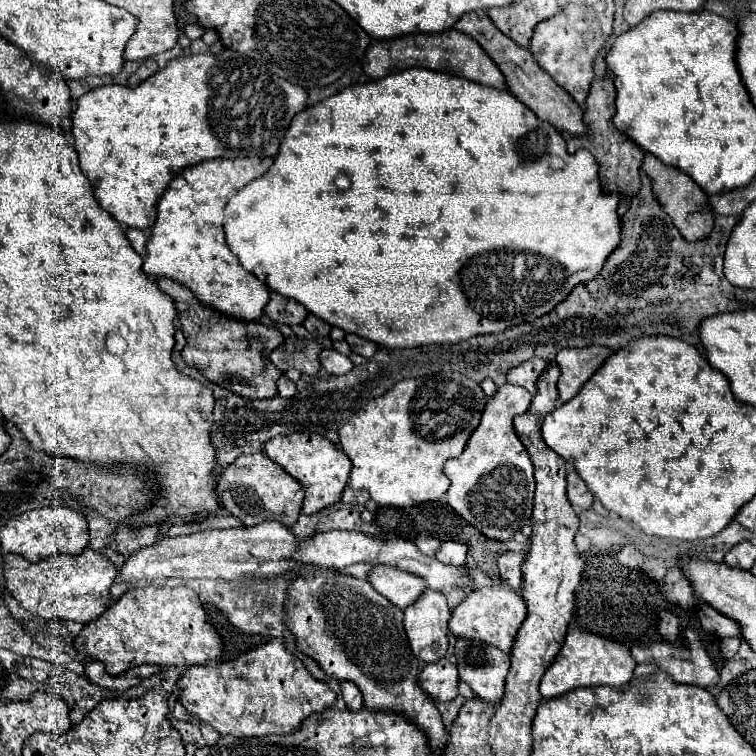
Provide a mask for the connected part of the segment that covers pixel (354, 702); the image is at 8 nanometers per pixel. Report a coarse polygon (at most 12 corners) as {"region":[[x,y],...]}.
{"region":[[340,682],[350,710],[362,708],[362,692],[352,682]]}

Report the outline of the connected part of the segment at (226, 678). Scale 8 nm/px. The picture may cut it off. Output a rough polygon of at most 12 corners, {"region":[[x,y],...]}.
{"region":[[268,640],[176,686],[222,736],[290,734],[336,694]]}

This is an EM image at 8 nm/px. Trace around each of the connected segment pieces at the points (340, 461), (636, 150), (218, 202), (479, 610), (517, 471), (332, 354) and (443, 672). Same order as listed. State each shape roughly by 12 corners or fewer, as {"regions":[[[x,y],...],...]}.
{"regions":[[[280,434],[264,454],[304,486],[304,514],[338,502],[352,470],[320,434]],[[614,76],[592,82],[570,150],[598,162],[604,192],[634,196],[644,152],[614,124]],[[274,158],[172,178],[142,270],[258,320],[268,286],[224,238],[224,208]],[[510,586],[478,588],[452,610],[456,638],[510,652],[526,602]],[[504,384],[464,452],[446,502],[484,536],[530,524],[534,474],[512,420],[532,394]],[[326,348],[320,364],[330,374],[346,374],[354,364],[348,356]],[[446,658],[426,664],[418,682],[430,698],[458,696],[458,668]]]}

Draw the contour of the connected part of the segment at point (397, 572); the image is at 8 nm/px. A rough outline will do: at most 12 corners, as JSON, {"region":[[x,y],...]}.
{"region":[[376,566],[368,582],[402,610],[426,590],[420,576]]}

